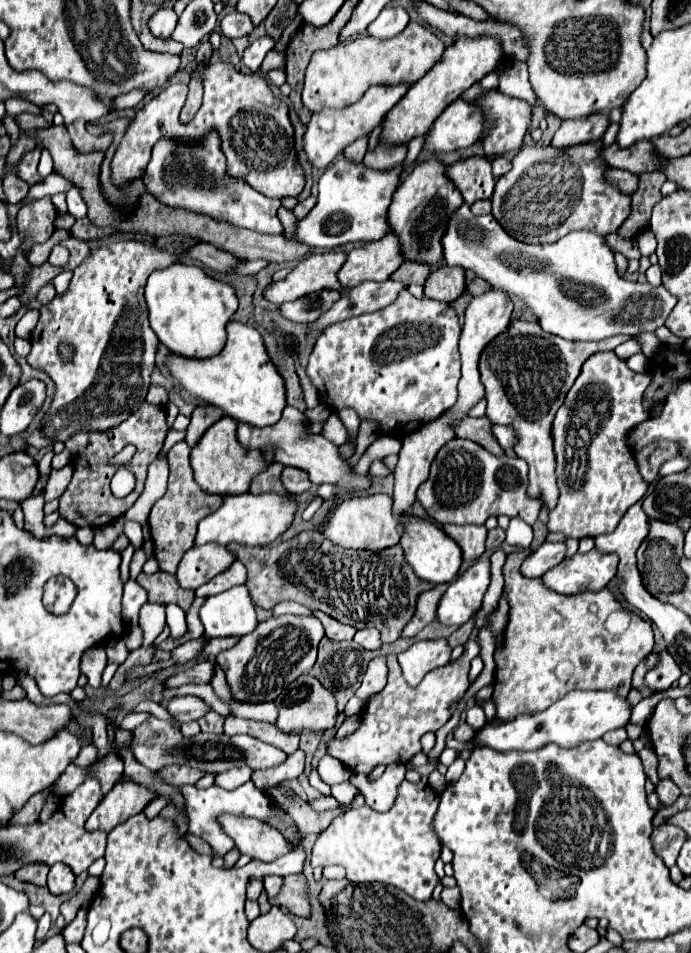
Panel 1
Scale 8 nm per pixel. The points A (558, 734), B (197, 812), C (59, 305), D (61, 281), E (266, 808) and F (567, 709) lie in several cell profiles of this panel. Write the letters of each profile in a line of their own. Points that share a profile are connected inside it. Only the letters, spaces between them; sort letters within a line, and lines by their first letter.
A F
B E
C
D

